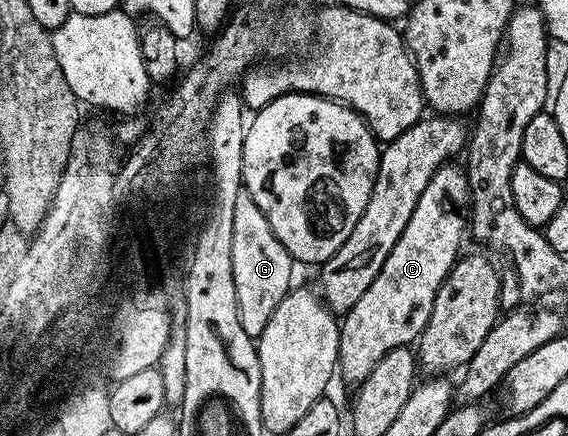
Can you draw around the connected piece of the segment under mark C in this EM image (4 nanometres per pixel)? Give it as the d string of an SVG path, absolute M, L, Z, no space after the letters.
M453 162L438 168L431 182L427 182L427 190L419 194L411 222L403 226L403 234L399 234L399 242L395 242L387 262L375 274L375 282L363 290L363 298L340 321L337 367L339 376L350 386L365 380L379 358L391 350L412 345L427 326L435 294L459 259L457 247L461 244L461 231L467 228L470 207L468 175Z

